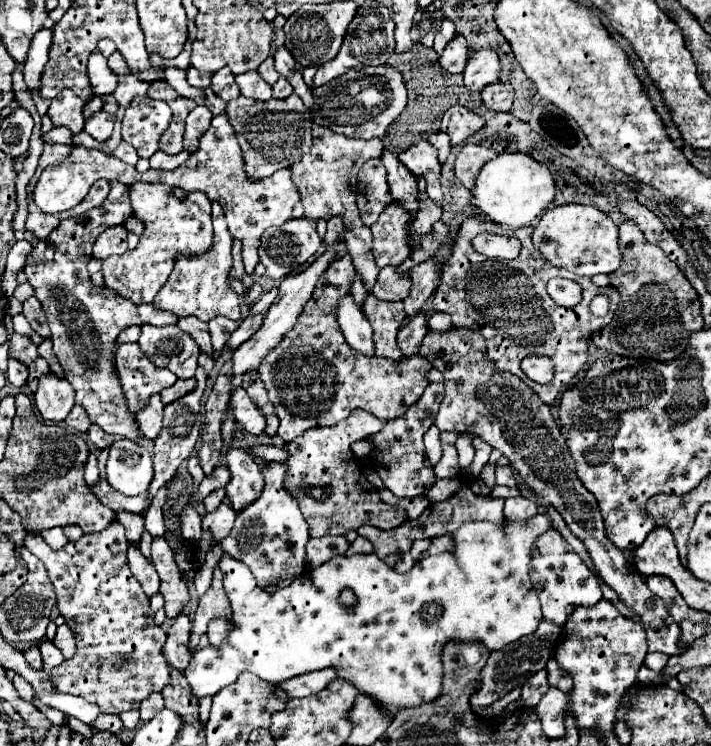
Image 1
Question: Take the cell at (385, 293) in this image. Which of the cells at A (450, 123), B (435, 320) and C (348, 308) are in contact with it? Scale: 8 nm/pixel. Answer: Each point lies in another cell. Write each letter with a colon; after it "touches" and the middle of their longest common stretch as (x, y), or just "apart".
A: apart
B: apart
C: apart

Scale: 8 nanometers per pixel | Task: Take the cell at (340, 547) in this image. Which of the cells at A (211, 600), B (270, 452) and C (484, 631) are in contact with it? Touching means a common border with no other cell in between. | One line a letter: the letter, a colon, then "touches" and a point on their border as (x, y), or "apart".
A: apart
B: apart
C: touches (325, 561)

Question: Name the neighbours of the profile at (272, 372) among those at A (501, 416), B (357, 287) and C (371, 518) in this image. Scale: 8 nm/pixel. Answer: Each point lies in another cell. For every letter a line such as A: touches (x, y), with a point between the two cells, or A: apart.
A: touches (427, 358)
B: touches (351, 283)
C: touches (341, 420)

